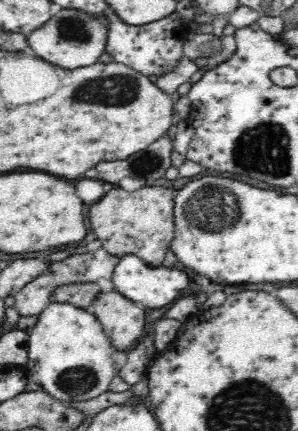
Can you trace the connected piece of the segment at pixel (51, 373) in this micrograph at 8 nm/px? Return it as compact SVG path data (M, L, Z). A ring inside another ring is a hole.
M50 301L38 315L35 325L26 332L28 333L28 359L23 368L28 381L38 383L43 391L63 402L87 401L109 391L109 384L118 371L115 369L115 359L113 359L116 349L95 314L75 307L71 303Z

